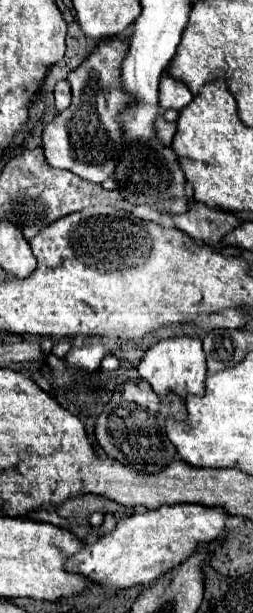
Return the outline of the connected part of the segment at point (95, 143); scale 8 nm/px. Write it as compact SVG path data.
M122 40L100 42L98 48L72 74L68 74L68 82L72 86L72 104L60 112L42 134L46 160L54 168L70 170L96 184L102 184L114 174L122 148L122 132L116 116L130 100L120 90L120 64L126 50L128 42Z

